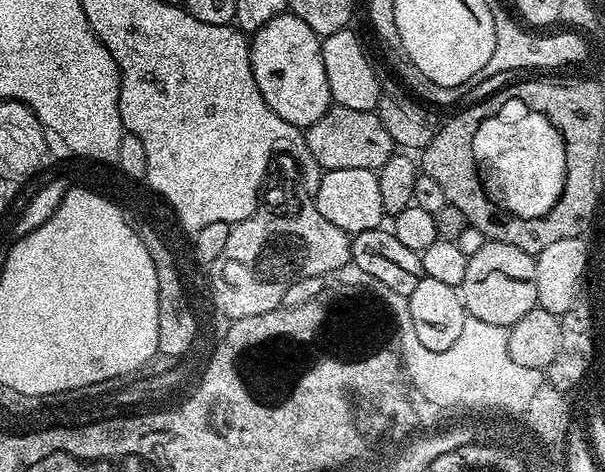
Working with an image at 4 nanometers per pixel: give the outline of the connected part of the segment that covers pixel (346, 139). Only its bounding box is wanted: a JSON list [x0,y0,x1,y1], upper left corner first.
[303,106,394,172]

